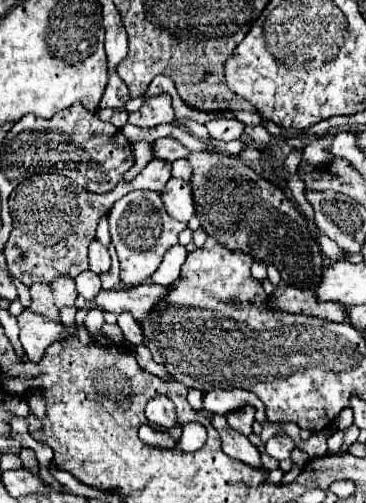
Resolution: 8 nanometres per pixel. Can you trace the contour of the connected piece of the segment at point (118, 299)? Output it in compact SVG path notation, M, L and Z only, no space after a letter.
M142 283L132 289L100 289L100 293L94 297L94 303L102 311L116 315L120 315L122 311L132 311L132 315L140 321L150 313L150 307L158 303L158 295L162 295L162 291L166 291L166 287L154 283Z

